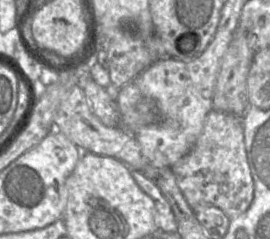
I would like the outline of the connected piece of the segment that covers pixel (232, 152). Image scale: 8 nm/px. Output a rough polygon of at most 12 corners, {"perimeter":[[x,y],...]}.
{"perimeter":[[212,109],[171,170],[193,210],[254,198],[242,117]]}

